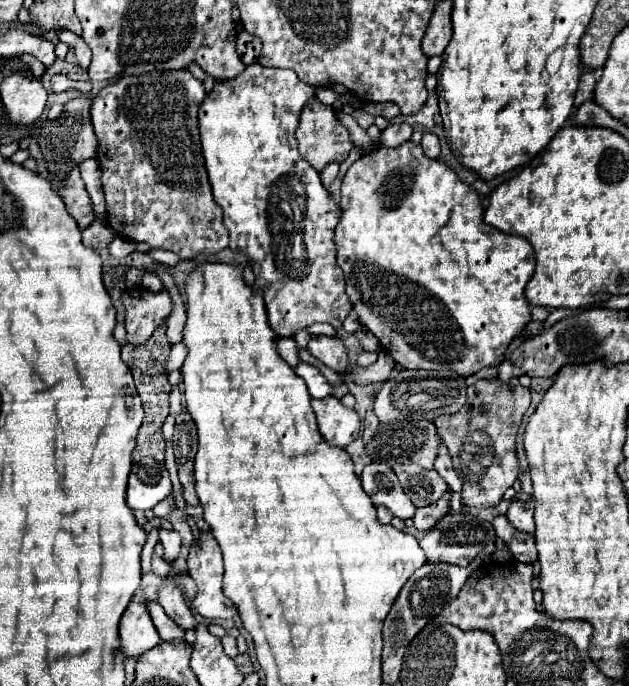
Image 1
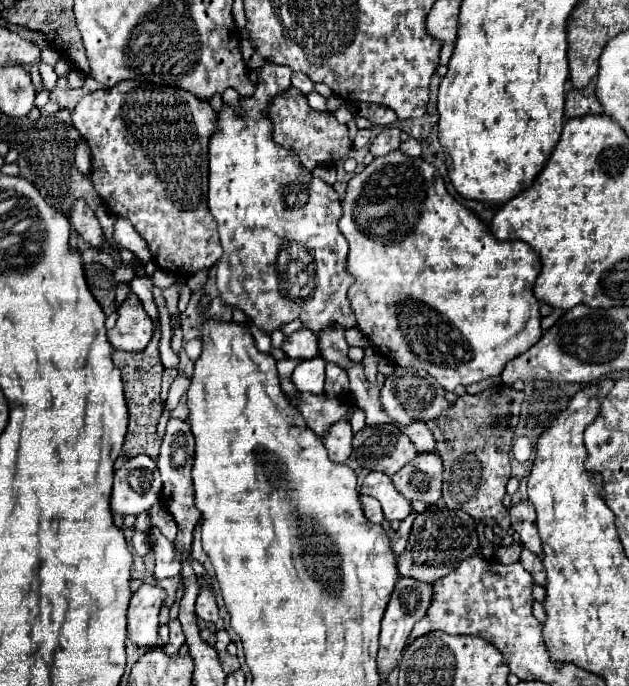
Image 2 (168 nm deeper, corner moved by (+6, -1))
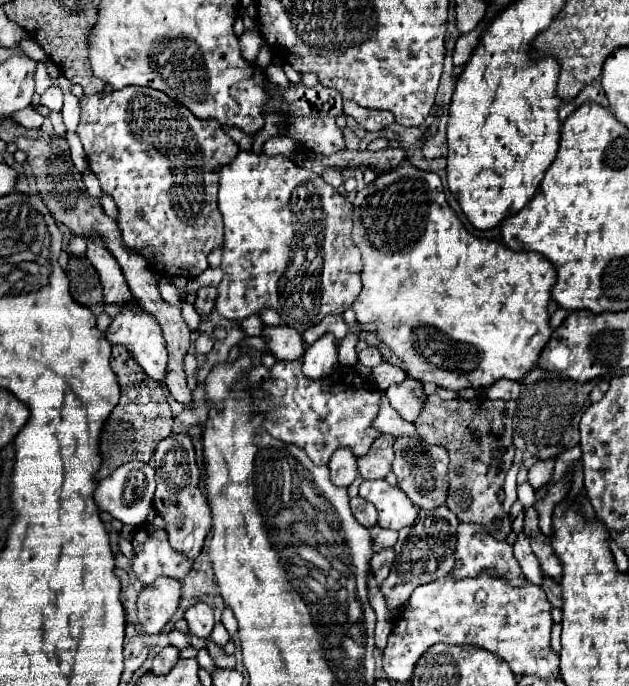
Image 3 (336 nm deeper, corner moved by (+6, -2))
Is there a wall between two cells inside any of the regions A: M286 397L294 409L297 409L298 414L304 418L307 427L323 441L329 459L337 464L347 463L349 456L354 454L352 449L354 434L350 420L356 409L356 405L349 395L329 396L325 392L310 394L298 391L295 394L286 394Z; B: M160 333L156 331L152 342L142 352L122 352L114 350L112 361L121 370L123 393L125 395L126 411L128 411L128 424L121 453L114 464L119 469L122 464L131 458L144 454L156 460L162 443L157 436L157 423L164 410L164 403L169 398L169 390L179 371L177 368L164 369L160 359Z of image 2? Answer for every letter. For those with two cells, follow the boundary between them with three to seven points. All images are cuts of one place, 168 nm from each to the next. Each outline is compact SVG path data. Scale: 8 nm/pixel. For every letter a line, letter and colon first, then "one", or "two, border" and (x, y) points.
A: two, border (349, 421), (336, 421), (328, 429), (323, 440)
B: two, border (164, 369), (160, 379), (161, 383), (158, 394), (163, 403)

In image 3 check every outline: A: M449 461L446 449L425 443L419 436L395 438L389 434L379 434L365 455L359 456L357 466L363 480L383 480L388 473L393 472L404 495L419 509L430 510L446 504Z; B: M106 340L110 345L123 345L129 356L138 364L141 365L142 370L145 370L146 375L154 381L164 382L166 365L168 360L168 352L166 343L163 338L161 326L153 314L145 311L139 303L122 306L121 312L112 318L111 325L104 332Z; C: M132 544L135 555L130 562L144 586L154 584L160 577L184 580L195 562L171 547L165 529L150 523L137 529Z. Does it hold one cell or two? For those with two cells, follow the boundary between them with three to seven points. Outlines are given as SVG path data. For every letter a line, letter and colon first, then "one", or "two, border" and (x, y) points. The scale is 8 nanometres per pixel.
A: two, border (396, 438), (393, 443), (392, 471)
B: one
C: one

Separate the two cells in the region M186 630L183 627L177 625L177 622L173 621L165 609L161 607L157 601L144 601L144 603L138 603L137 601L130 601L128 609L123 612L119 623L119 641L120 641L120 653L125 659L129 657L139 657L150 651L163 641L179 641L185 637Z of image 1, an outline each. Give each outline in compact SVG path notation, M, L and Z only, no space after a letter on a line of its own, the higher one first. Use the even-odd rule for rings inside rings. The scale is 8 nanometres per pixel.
M130 601L119 623L120 653L125 659L139 657L162 641L144 603Z
M147 600L144 601L144 605L148 611L148 616L151 616L151 621L160 639L163 641L183 640L186 630L183 630L183 627L177 625L177 622L169 617L169 614L166 613L159 602Z

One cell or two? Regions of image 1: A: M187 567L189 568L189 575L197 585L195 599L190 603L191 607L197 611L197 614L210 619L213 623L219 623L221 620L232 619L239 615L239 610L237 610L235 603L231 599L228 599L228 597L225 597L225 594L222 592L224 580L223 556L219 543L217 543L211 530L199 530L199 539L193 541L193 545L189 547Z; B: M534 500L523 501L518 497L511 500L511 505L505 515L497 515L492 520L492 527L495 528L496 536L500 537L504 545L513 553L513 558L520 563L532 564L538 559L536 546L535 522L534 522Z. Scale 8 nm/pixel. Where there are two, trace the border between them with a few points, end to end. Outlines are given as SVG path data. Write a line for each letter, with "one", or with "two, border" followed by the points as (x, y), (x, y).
A: one
B: two, border (505, 515), (506, 519), (516, 528), (533, 534)

